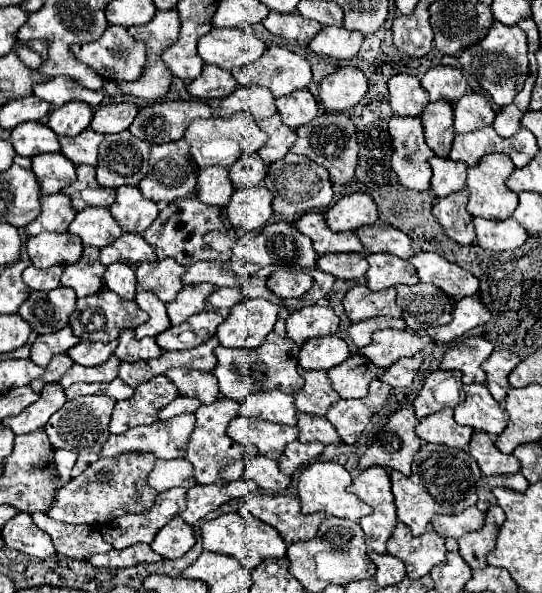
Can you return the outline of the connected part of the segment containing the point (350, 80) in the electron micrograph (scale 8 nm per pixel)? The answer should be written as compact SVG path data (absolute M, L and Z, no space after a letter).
M344 66L320 82L320 100L330 112L354 108L368 92L368 80L362 70Z

